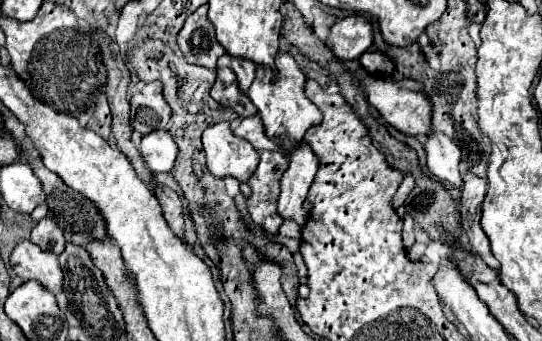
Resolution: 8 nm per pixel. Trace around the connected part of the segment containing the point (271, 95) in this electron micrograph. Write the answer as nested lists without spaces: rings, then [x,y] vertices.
[[[278,54],[274,68],[258,66],[256,80],[252,82],[246,94],[258,108],[258,114],[264,122],[266,136],[270,140],[280,140],[280,148],[284,156],[290,156],[290,152],[304,140],[306,130],[318,126],[322,120],[322,112],[316,106],[312,106],[312,102],[308,102],[304,94],[304,82],[306,76],[302,74],[294,58],[290,54]]]

